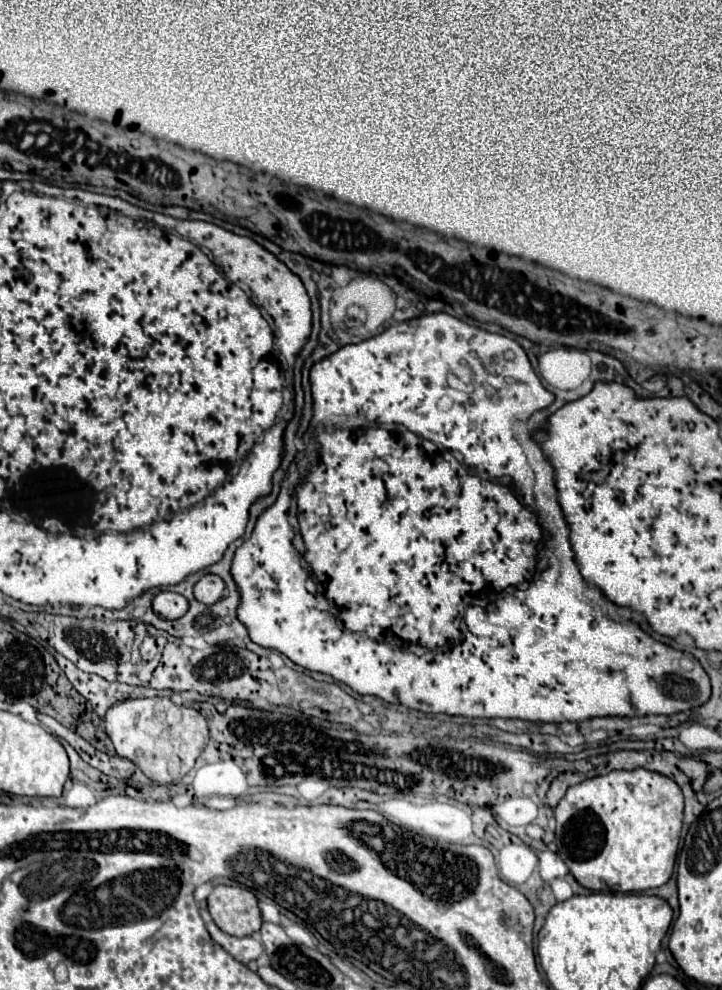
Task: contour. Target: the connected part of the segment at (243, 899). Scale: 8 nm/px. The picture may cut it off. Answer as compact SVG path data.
M218 885L208 897L208 911L214 923L228 935L246 937L260 931L262 917L258 899L242 887Z

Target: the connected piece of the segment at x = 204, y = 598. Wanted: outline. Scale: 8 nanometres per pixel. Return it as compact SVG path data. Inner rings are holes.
M204 575L196 585L194 585L194 595L200 603L212 605L216 603L224 593L224 581L218 575Z

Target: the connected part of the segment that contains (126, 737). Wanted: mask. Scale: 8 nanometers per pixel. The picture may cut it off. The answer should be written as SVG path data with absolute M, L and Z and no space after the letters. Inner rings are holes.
M166 697L122 701L110 707L104 725L118 755L136 763L154 783L180 781L192 769L192 759L196 763L198 755L208 745L206 719L196 709L174 705Z

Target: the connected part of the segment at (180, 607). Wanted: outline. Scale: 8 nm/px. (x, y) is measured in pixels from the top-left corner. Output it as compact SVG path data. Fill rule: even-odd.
M162 591L154 597L154 613L162 619L180 619L188 611L188 599L180 593Z

